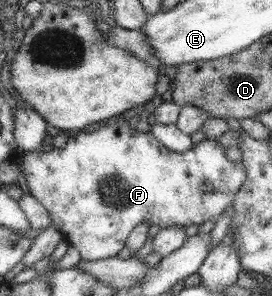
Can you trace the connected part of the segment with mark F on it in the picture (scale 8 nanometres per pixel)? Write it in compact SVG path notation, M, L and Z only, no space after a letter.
M119 120L115 124L101 126L98 130L93 130L88 134L79 132L76 138L69 138L63 148L53 149L51 152L42 152L41 150L33 152L24 152L21 160L21 175L25 178L25 182L29 188L29 195L33 197L39 204L45 207L50 218L50 224L53 225L64 237L69 246L75 248L80 260L85 262L89 260L102 260L105 258L115 257L119 251L125 246L130 230L144 222L148 226L159 226L167 228L168 226L187 227L191 224L201 224L206 220L215 220L227 206L230 206L233 195L241 189L243 181L245 181L245 170L241 161L231 162L225 157L225 148L217 139L203 139L191 149L185 152L171 152L162 146L153 138L149 132L138 132L136 128L131 129L127 121Z

